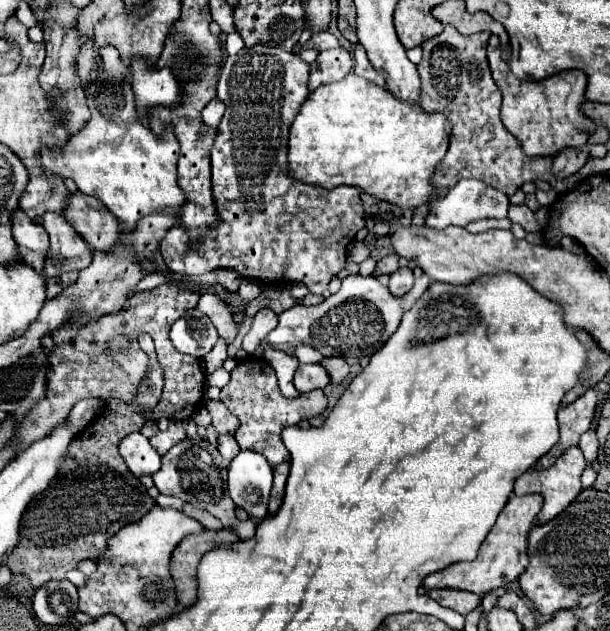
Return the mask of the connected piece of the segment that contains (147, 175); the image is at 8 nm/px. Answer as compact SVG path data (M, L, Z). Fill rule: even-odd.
M101 49L103 73L89 81L87 107L91 109L89 123L61 149L41 149L43 167L59 177L75 181L81 193L97 197L127 229L135 229L137 223L149 213L165 213L177 217L185 203L185 193L177 185L177 137L173 131L165 131L163 137L143 127L135 113L131 93L131 73L121 63L117 49Z

